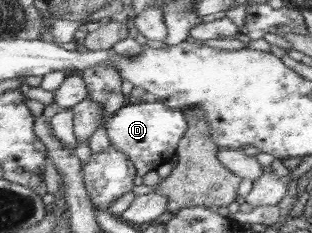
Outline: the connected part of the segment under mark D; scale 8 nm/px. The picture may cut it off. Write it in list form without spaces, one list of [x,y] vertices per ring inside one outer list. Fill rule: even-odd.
[[[128,100],[105,125],[111,145],[128,156],[128,160],[136,166],[138,176],[142,177],[150,171],[157,171],[160,165],[169,163],[177,155],[180,141],[190,129],[187,117],[182,110],[172,109],[162,102],[143,102]]]

